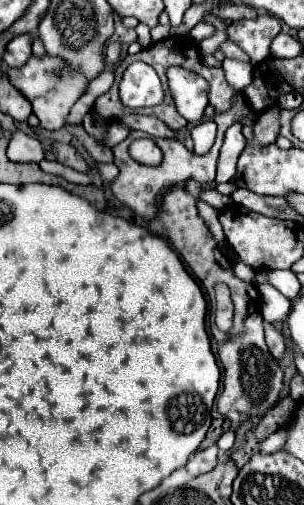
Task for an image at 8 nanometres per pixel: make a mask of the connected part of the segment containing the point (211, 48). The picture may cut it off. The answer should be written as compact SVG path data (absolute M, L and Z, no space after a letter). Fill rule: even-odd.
M215 16L214 19L206 19L204 21L209 21L215 26L216 34L210 36L210 38L206 38L206 40L202 40L202 42L200 42L200 50L202 50L204 54L214 54L214 52L218 50L218 46L226 40L227 25L223 20Z

